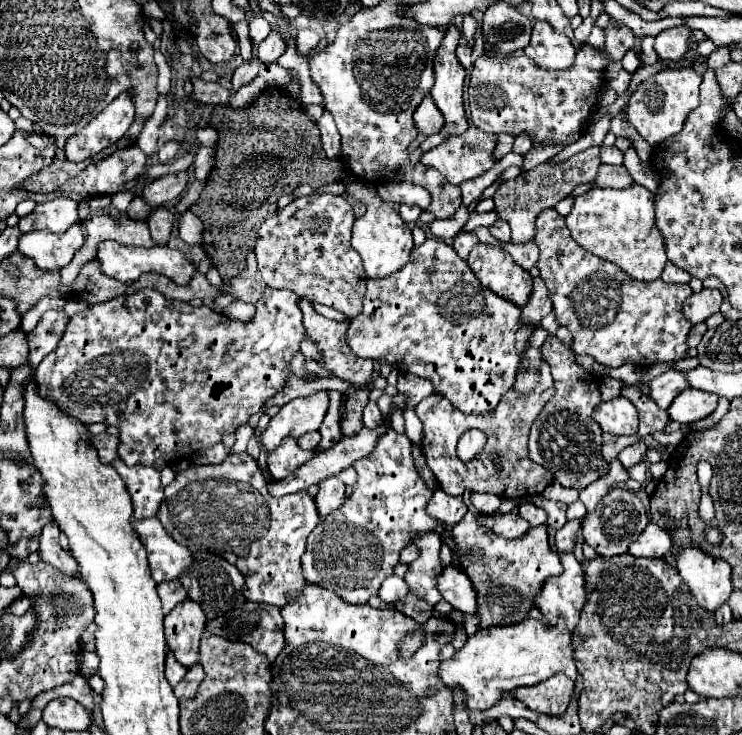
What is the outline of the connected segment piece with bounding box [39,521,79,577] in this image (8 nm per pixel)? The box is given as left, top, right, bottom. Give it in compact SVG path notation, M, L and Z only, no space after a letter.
M55 521L43 527L39 557L55 569L61 569L61 573L67 573L67 577L79 577L79 565L75 557L71 557L71 553L63 547L59 547L59 527Z

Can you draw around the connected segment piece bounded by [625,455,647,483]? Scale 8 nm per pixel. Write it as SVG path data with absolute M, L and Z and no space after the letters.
M644 455L642 460L638 464L625 469L631 478L639 481L640 483L644 483L646 481L646 472L647 472L646 462L647 462L646 455Z

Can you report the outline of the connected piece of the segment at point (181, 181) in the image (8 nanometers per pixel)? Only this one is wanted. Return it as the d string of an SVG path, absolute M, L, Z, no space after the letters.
M179 171L179 173L169 173L169 175L163 175L155 181L151 181L141 197L145 203L149 203L153 209L159 207L159 205L165 205L167 201L175 201L183 191L185 191L185 185L189 181L189 175L187 171Z

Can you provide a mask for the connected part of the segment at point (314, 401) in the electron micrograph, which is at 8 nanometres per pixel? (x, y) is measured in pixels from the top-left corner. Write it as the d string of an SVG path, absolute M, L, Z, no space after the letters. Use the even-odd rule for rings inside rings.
M317 391L307 397L297 397L281 407L263 431L265 449L275 449L285 435L303 435L319 429L327 413L327 391Z

